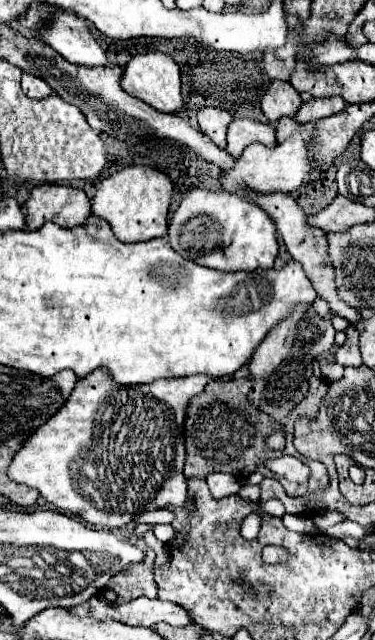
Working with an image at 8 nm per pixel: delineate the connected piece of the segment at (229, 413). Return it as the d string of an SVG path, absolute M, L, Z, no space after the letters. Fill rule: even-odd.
M248 378L244 380L230 380L230 382L208 382L204 392L192 400L192 406L188 408L188 422L186 422L186 478L206 478L212 472L226 472L236 478L246 478L252 472L262 472L266 478L276 478L264 462L270 458L280 458L284 454L298 456L296 448L292 446L292 432L294 432L294 422L300 416L306 414L318 414L322 400L328 392L328 384L312 378L312 386L300 402L296 410L292 410L290 420L284 422L284 428L288 430L288 446L282 452L272 452L264 446L264 438L270 432L270 420L266 414L260 414L256 408L252 408L246 400L248 390L252 388L252 382Z

